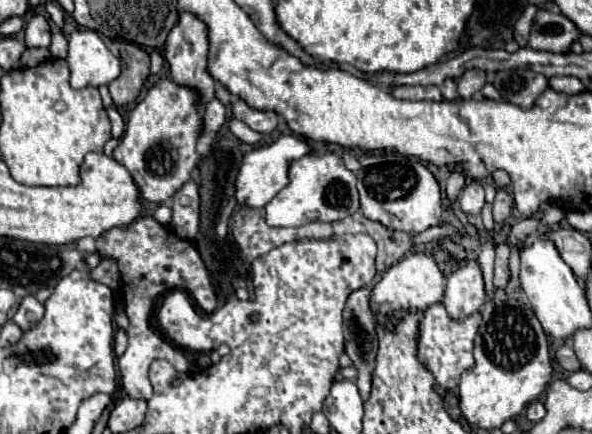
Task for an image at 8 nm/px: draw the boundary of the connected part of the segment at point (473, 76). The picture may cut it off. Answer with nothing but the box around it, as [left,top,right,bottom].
[459,70,485,100]

